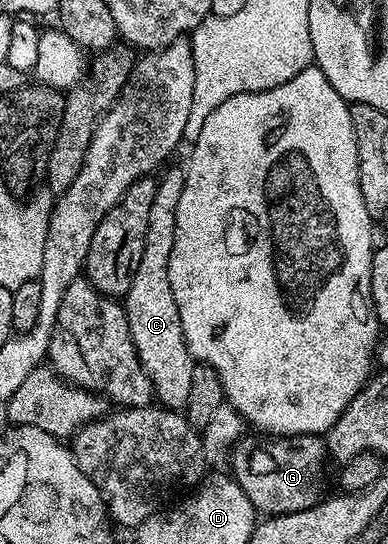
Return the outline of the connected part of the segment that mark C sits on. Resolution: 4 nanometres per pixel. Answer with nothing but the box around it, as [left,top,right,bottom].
[123,168,195,405]

